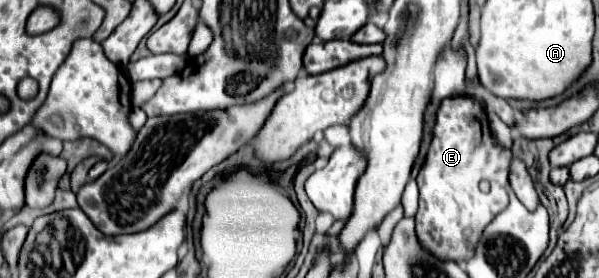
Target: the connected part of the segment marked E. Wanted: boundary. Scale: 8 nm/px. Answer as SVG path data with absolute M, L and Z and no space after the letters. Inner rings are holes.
M467 96L445 98L437 110L433 140L417 174L417 236L441 260L465 262L483 228L509 204L507 176L511 150L495 146L483 108ZM481 132L481 138L479 138Z

